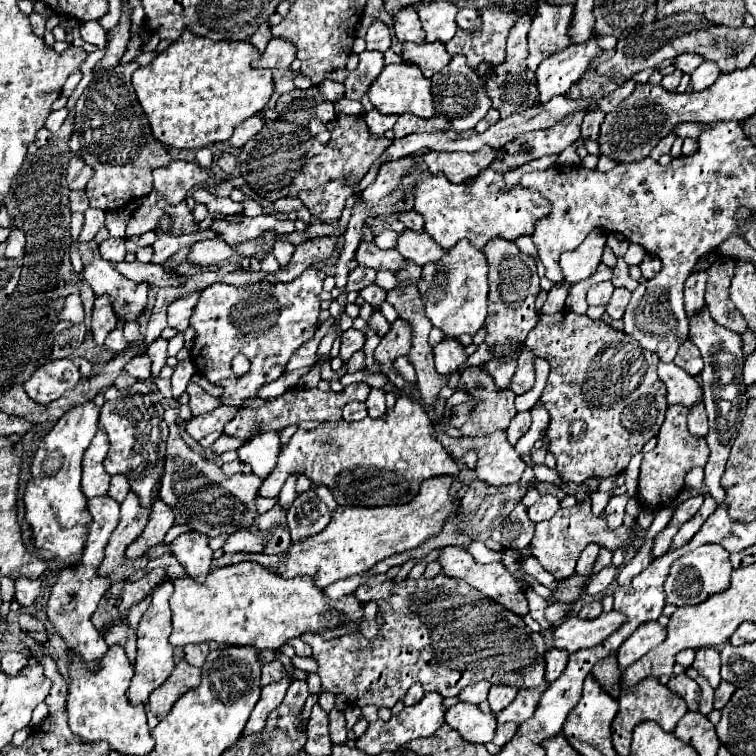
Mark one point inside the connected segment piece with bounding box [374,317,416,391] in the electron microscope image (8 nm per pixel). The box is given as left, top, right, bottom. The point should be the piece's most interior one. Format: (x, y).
(398, 341)

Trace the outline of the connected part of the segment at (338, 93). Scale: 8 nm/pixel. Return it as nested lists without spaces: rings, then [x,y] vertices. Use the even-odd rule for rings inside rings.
[[[324,81],[320,85],[320,91],[328,101],[340,101],[344,97],[344,85],[336,81]]]

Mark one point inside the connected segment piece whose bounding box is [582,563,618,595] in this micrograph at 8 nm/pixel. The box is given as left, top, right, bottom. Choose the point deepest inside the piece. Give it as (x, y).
(599, 582)

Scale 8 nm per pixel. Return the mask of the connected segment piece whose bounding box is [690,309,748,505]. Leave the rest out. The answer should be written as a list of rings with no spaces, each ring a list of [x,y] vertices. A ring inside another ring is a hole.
[[[706,309],[700,315],[690,319],[690,341],[700,349],[702,359],[706,361],[704,371],[700,373],[702,391],[704,391],[704,407],[706,407],[708,425],[710,425],[710,431],[706,437],[706,443],[710,447],[710,459],[708,459],[708,465],[704,467],[704,477],[706,477],[704,481],[706,481],[708,493],[716,499],[718,505],[722,505],[726,499],[726,493],[724,493],[720,479],[724,475],[730,447],[738,435],[742,417],[744,417],[746,407],[748,407],[748,397],[744,395],[746,387],[742,381],[742,365],[744,365],[742,341],[740,341],[740,335],[718,325]]]

